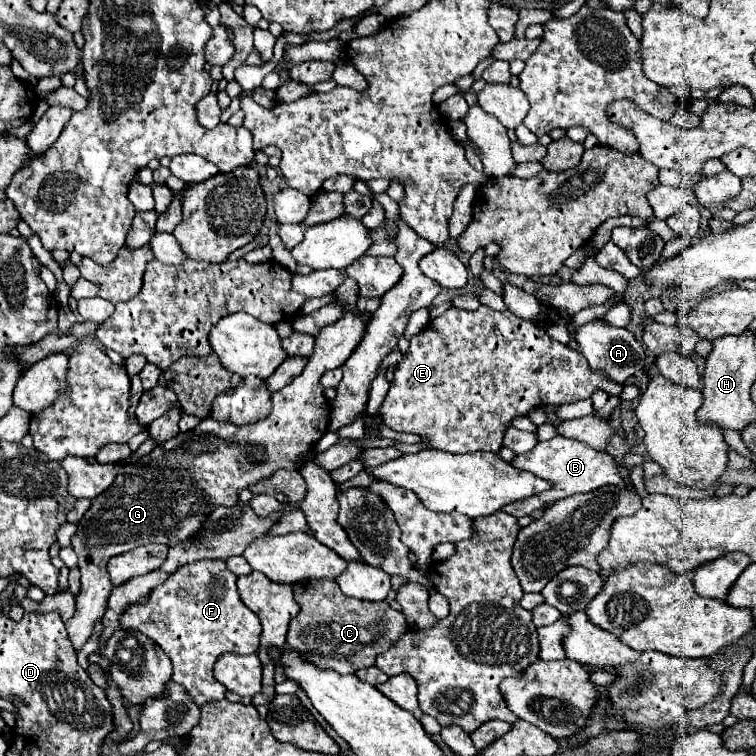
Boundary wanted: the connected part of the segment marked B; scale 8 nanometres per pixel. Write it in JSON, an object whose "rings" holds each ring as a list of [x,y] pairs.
{"rings":[[[556,436],[556,438],[546,440],[546,442],[538,442],[536,448],[532,448],[532,452],[516,456],[510,464],[514,468],[528,470],[534,476],[538,476],[542,480],[548,480],[552,484],[552,488],[546,490],[546,492],[534,494],[530,498],[524,498],[524,500],[518,500],[518,502],[512,502],[512,504],[506,504],[502,508],[506,514],[512,514],[516,518],[528,516],[534,510],[544,508],[546,504],[552,504],[552,502],[556,502],[560,498],[574,496],[574,494],[586,494],[586,492],[592,492],[592,490],[596,490],[600,486],[606,486],[606,484],[624,486],[624,480],[622,480],[622,476],[618,474],[618,468],[616,468],[616,460],[610,454],[598,452],[592,446],[584,444],[584,442],[562,438],[562,436]]]}

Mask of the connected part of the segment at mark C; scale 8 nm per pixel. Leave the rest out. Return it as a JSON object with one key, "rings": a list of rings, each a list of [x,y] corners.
{"rings":[[[304,580],[296,582],[292,588],[300,612],[290,620],[286,644],[320,668],[332,668],[338,674],[354,674],[360,668],[374,666],[374,658],[408,630],[404,614],[390,608],[388,602],[348,598],[334,580]]]}

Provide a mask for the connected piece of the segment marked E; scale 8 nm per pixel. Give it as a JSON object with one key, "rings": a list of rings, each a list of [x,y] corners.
{"rings":[[[538,298],[538,302],[540,302],[540,316],[536,316],[534,320],[524,320],[524,318],[516,316],[514,312],[508,312],[508,310],[498,312],[498,310],[488,308],[488,306],[480,306],[478,310],[472,310],[472,312],[460,310],[460,308],[450,308],[440,318],[432,320],[420,334],[410,338],[410,348],[394,370],[394,379],[390,383],[390,388],[380,409],[382,422],[396,432],[422,436],[424,442],[436,450],[444,450],[444,452],[452,452],[452,454],[468,454],[468,452],[494,452],[496,454],[502,448],[502,436],[504,436],[504,430],[510,426],[510,422],[518,416],[526,416],[532,408],[570,404],[576,400],[590,398],[596,390],[604,390],[610,396],[618,396],[622,392],[622,384],[614,384],[614,380],[608,380],[608,376],[604,376],[604,372],[592,372],[588,362],[584,360],[584,356],[580,356],[580,352],[576,352],[576,350],[572,350],[572,348],[568,348],[568,346],[564,346],[548,336],[546,330],[548,330],[548,326],[552,326],[552,320],[548,316],[550,304],[542,298]]]}

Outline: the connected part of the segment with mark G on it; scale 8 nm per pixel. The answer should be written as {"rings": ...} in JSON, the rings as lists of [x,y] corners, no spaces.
{"rings":[[[346,312],[338,322],[330,324],[328,328],[322,328],[322,332],[314,344],[314,352],[308,358],[302,374],[296,376],[292,380],[292,384],[288,384],[280,392],[272,394],[272,414],[268,414],[268,418],[264,418],[262,422],[248,424],[248,426],[236,426],[236,424],[206,418],[192,432],[178,434],[176,438],[168,440],[166,444],[156,446],[138,464],[120,468],[112,488],[108,488],[108,492],[102,492],[100,496],[96,496],[96,500],[92,500],[92,506],[82,516],[82,520],[78,522],[78,530],[72,536],[72,548],[78,554],[78,568],[82,572],[82,578],[80,578],[80,592],[76,596],[76,612],[66,622],[66,630],[68,630],[68,636],[76,650],[80,650],[88,642],[88,638],[92,636],[94,624],[106,612],[106,602],[112,592],[106,564],[112,556],[124,554],[132,548],[138,548],[138,546],[144,546],[150,542],[166,544],[166,546],[184,542],[186,538],[196,534],[196,530],[200,528],[200,522],[204,522],[204,518],[208,516],[208,512],[212,508],[238,504],[240,488],[248,488],[248,484],[272,476],[272,472],[276,472],[278,468],[294,470],[296,460],[302,454],[310,452],[312,446],[316,446],[316,442],[328,432],[328,416],[330,416],[330,406],[322,394],[324,388],[320,384],[320,378],[326,370],[338,368],[348,360],[348,356],[352,354],[352,350],[358,346],[358,342],[364,336],[368,318],[370,318],[370,314],[354,316],[354,314]]]}

